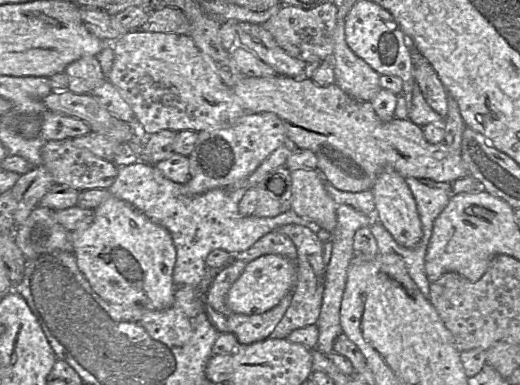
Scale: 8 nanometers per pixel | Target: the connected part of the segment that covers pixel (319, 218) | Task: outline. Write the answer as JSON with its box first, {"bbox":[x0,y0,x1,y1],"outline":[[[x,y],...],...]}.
{"bbox":[291,169,337,235],"outline":[[[317,169],[291,170],[291,209],[315,222],[333,235],[337,224],[337,206],[325,189],[325,180]]]}

